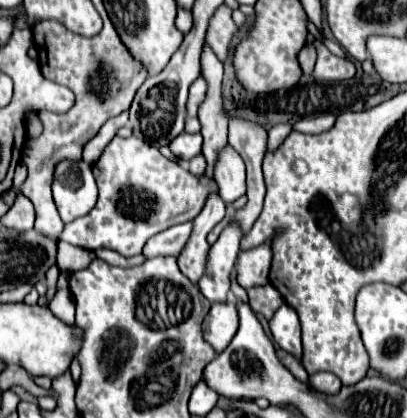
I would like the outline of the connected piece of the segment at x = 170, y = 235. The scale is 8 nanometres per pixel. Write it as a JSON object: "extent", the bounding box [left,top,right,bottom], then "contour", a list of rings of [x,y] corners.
{"extent":[144,223,192,259],"contour":[[[182,223],[182,225],[170,227],[170,229],[154,235],[146,243],[144,255],[146,255],[146,259],[152,259],[156,255],[180,255],[182,249],[186,247],[190,235],[192,235],[192,223]]]}

